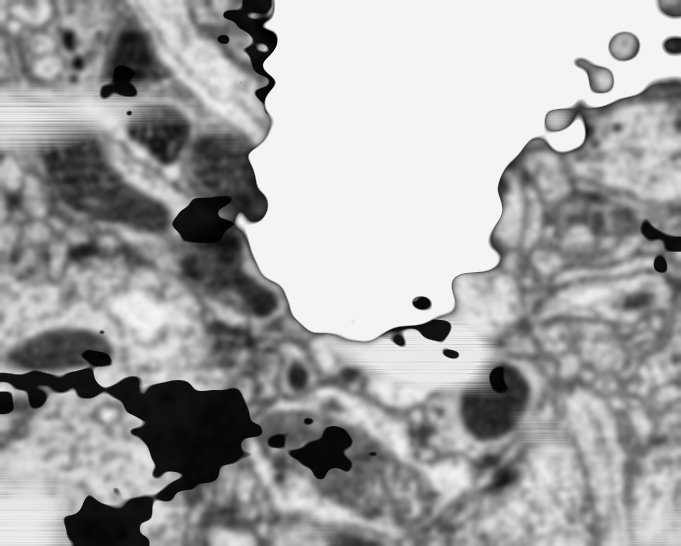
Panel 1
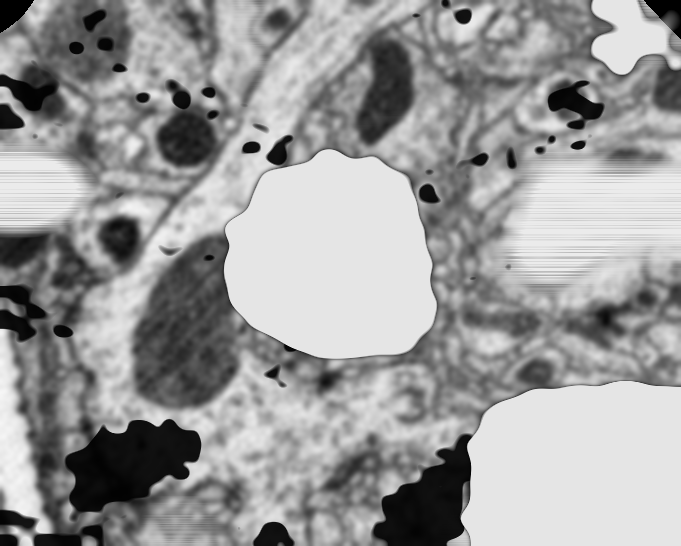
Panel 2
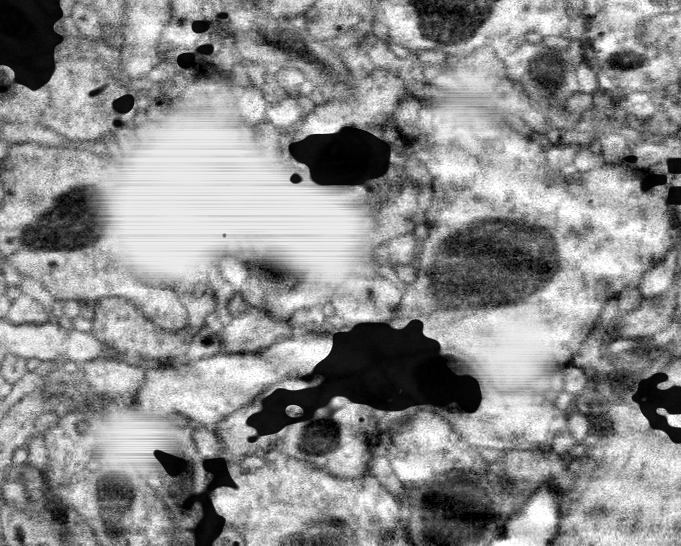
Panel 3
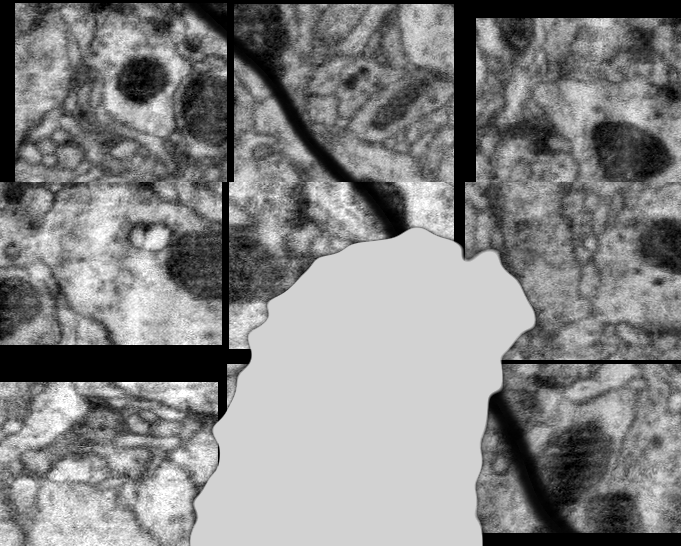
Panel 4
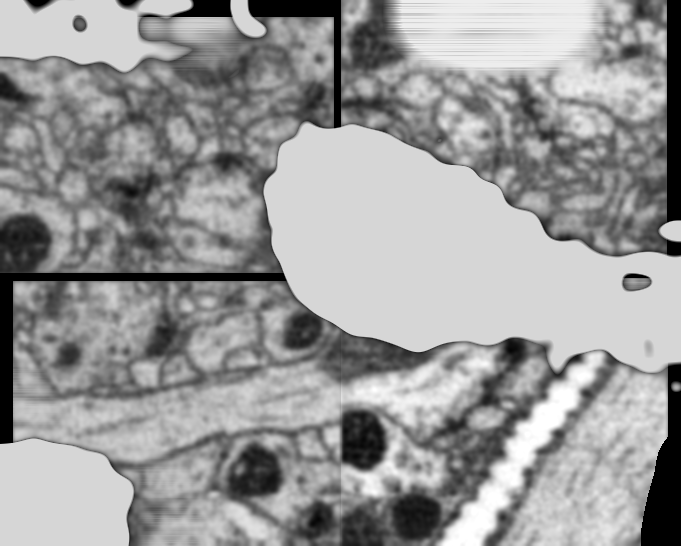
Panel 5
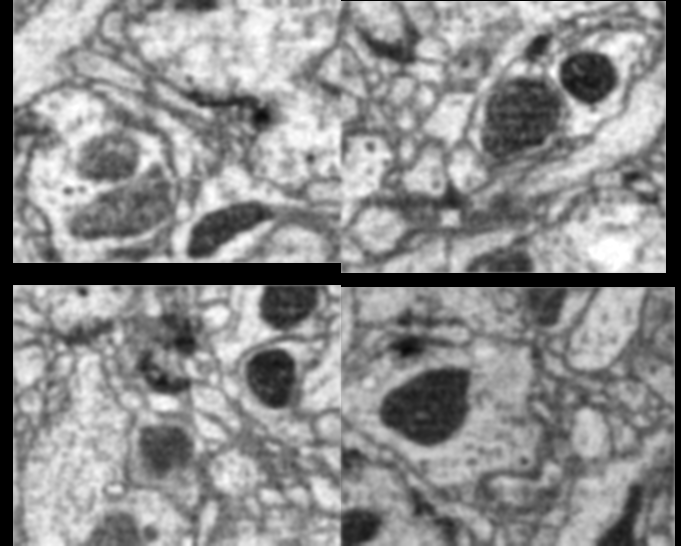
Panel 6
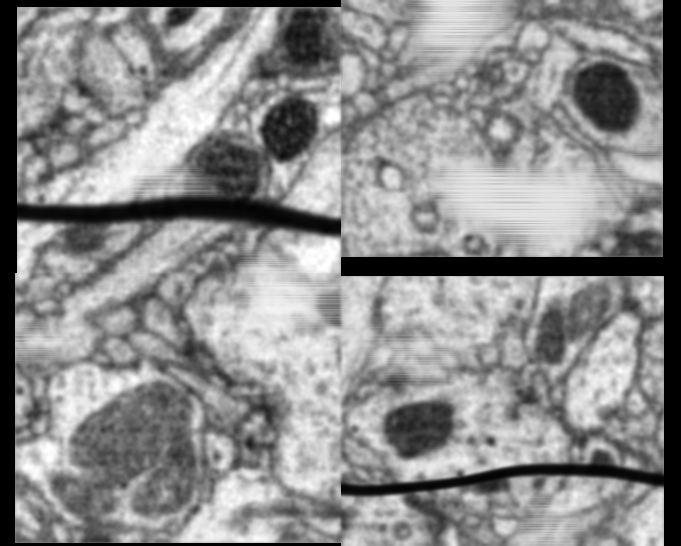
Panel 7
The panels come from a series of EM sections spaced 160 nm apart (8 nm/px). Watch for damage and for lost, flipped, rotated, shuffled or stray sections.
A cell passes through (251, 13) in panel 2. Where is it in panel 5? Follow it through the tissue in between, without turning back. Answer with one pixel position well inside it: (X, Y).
(193, 471)

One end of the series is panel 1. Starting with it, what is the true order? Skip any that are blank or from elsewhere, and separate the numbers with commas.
1, 7, 6, 4, 3, 5, 2

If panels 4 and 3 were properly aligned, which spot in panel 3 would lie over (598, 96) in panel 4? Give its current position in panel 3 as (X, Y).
(133, 46)

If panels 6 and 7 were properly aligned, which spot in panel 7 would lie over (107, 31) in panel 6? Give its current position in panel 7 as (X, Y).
(126, 313)

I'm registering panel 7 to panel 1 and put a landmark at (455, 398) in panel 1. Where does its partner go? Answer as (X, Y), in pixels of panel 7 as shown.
(653, 95)

